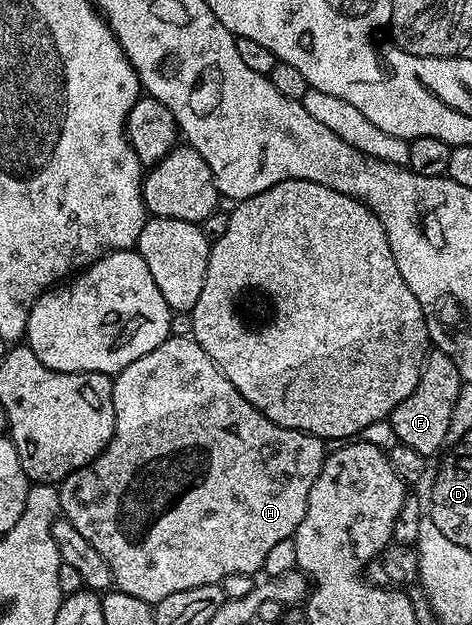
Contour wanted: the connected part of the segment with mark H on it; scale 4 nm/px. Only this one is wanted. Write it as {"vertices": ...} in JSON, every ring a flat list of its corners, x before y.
{"vertices":[[165,338,159,348,151,348,147,356,139,356,135,364,127,364,113,378,113,403,115,404,115,432,107,444,107,448,91,464,79,468,67,475,59,483,61,496,61,514,71,524,75,524,75,532,107,560,107,568,113,573,113,586,127,592,127,596,139,596,139,600,147,600,156,604,163,596,171,596,171,592,183,592,187,588,199,588,203,584,219,584,232,574,256,575,264,567,267,552,279,544,279,540,292,538,299,528,303,516,307,512,311,484,319,476,325,463,325,443,313,434,305,434,302,430,283,428,267,416,260,414,251,403,223,376,223,372,203,352,201,345,192,338]]}

